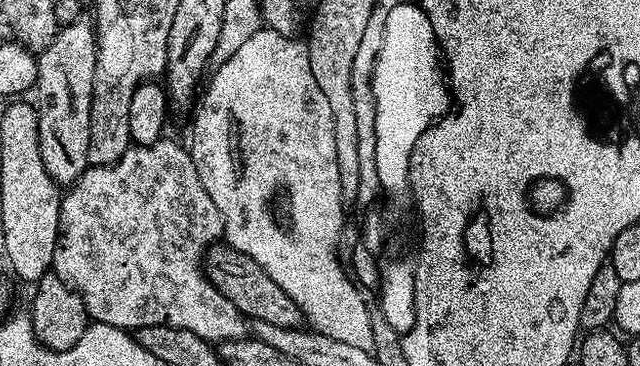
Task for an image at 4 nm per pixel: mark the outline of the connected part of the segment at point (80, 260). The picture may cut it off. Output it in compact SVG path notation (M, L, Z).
M164 136L159 141L148 146L132 145L113 164L108 166L88 165L86 172L80 176L79 181L60 197L59 200L59 235L56 240L56 248L53 249L53 258L50 269L65 285L76 290L83 297L83 303L88 315L94 321L101 324L109 324L117 327L118 330L134 332L141 328L153 328L153 324L161 324L169 328L185 328L185 332L193 332L201 336L207 342L218 344L225 340L234 338L245 338L249 334L249 326L238 306L229 304L225 296L221 296L219 289L207 279L203 273L203 259L212 245L223 238L223 221L221 212L217 212L217 204L205 192L205 184L201 184L201 176L197 176L197 168L191 159L191 151L186 145L174 142L170 136Z

